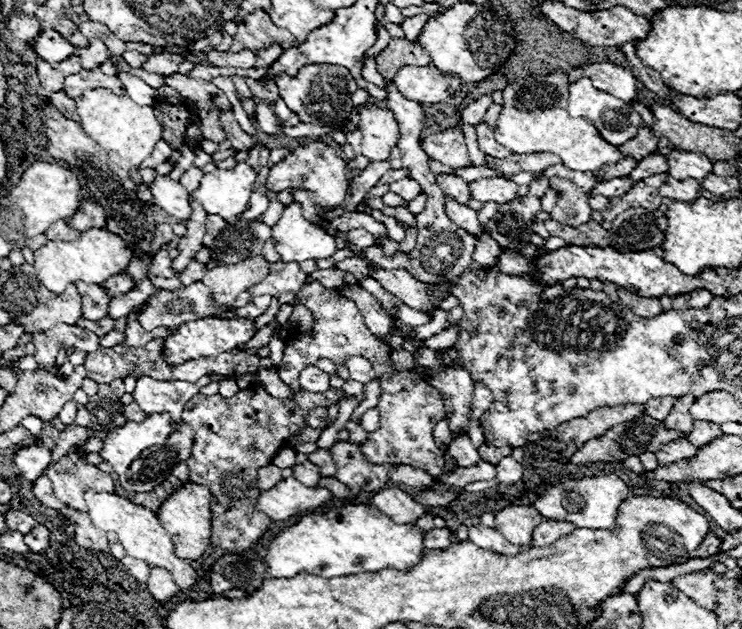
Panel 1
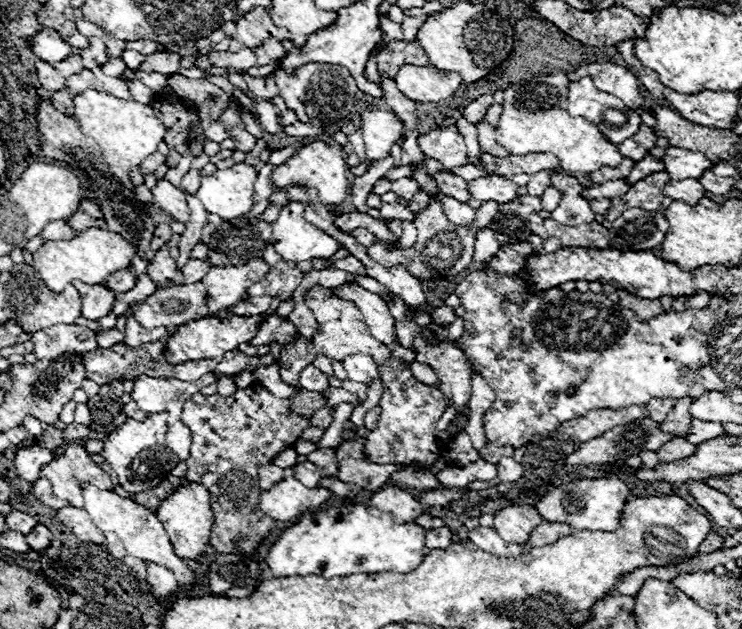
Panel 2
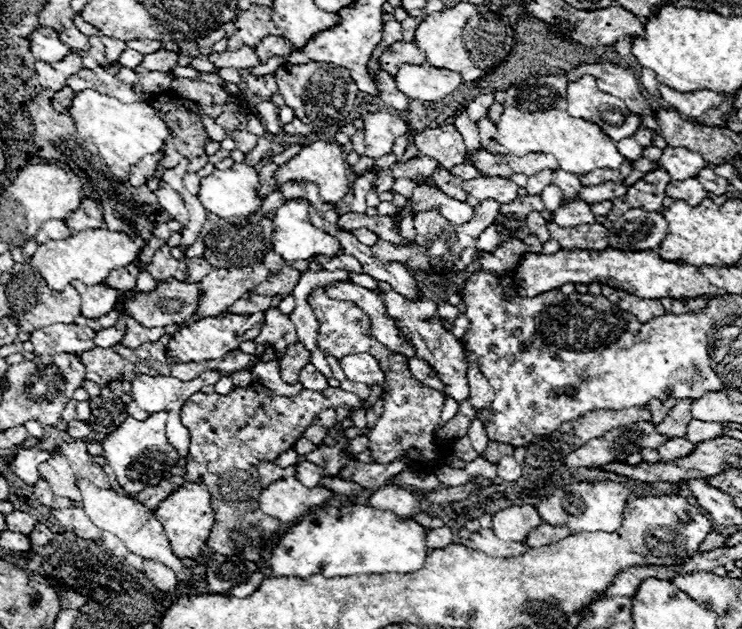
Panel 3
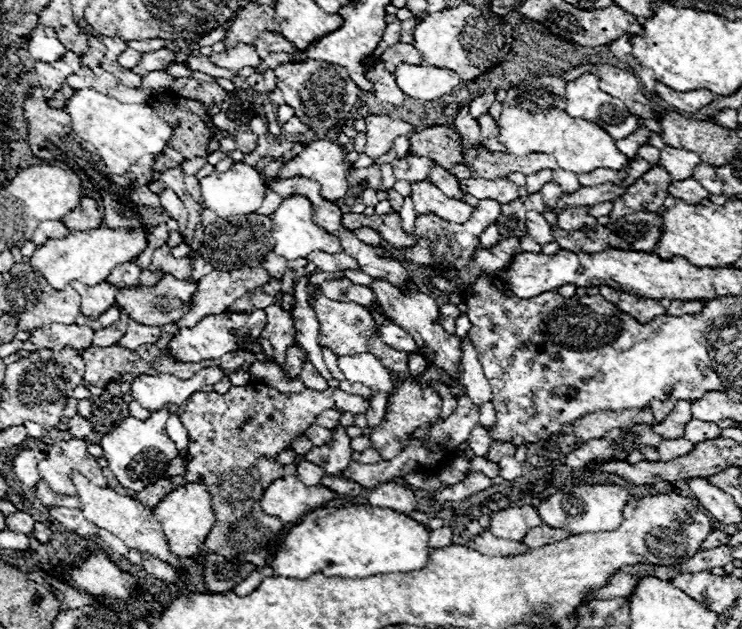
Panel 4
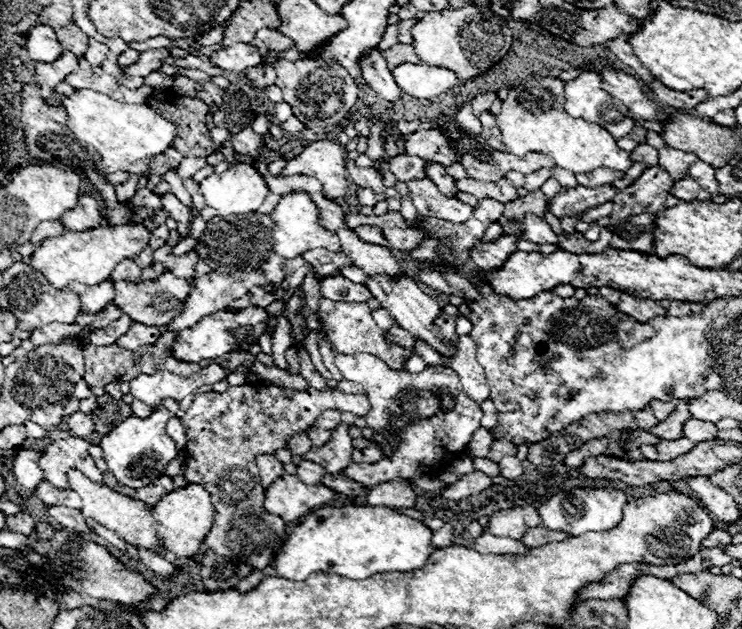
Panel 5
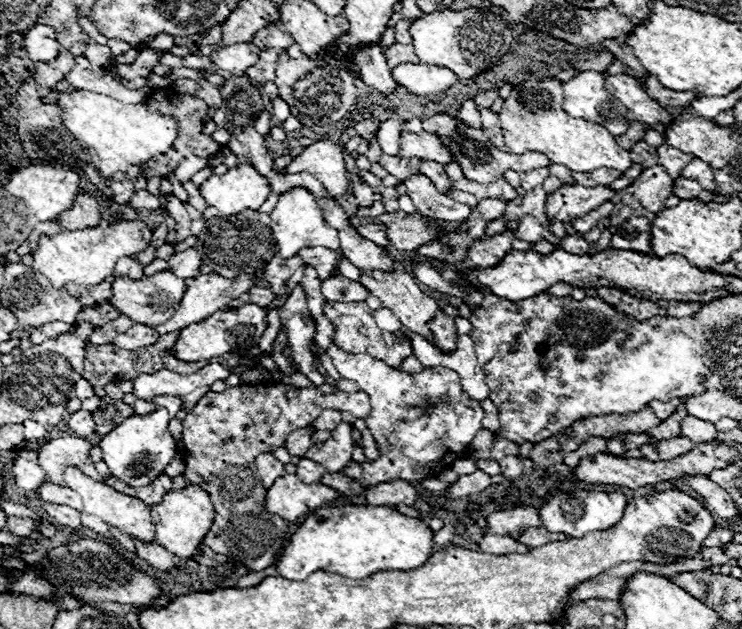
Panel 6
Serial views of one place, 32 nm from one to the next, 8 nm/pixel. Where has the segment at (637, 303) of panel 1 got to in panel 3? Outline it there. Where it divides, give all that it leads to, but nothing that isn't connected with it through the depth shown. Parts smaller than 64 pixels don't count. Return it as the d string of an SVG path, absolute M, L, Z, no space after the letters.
M620 290L618 296L620 296L618 306L632 312L640 322L648 322L650 318L662 316L666 312L660 302L644 302L644 298L632 298L632 294L624 294L624 290Z

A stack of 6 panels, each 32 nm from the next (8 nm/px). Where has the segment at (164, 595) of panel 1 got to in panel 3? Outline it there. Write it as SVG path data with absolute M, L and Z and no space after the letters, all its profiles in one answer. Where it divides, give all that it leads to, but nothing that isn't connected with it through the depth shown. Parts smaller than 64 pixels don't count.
M144 560L144 570L146 570L146 578L162 594L166 594L166 592L170 592L170 590L176 588L176 576L174 576L174 572L168 566L152 562L152 560Z

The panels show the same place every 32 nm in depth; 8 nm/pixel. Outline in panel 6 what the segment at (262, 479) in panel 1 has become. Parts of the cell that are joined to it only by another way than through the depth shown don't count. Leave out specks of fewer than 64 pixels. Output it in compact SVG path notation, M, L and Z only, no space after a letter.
M260 454L256 458L256 466L258 466L258 474L262 478L262 486L264 488L270 488L274 484L276 478L284 476L284 464L278 462L272 454Z

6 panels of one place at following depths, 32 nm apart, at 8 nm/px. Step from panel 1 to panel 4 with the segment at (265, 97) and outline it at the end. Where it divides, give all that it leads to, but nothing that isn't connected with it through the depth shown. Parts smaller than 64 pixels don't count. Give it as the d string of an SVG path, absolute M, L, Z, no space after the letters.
M252 72L246 78L246 82L250 84L252 90L256 90L256 92L260 92L264 96L268 96L272 90L276 90L276 76L274 76L274 72L264 72L264 74Z

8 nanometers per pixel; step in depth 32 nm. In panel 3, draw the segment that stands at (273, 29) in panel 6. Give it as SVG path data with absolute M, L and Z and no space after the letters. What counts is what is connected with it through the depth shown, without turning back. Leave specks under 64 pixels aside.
M266 36L254 50L256 50L256 56L260 58L260 64L268 62L268 58L272 58L272 56L290 54L290 46L286 44L286 40L276 38L276 36Z

